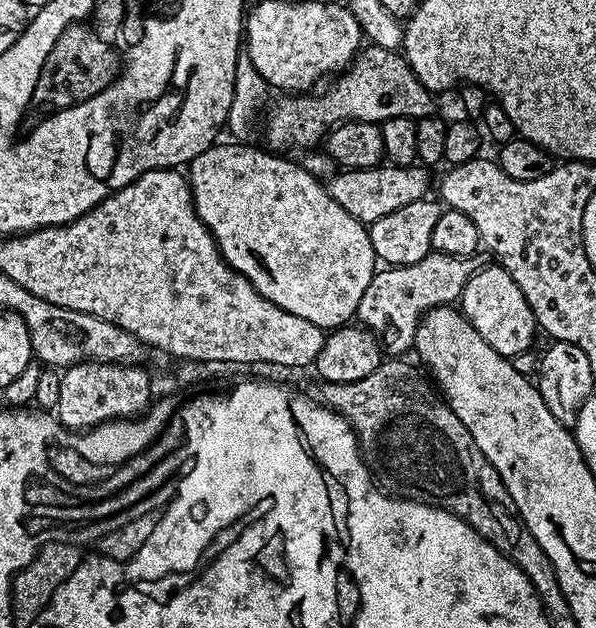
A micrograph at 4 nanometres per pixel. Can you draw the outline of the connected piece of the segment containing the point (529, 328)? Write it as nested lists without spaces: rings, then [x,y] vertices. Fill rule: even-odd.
[[[493,266],[493,268],[481,267],[473,272],[472,277],[466,282],[464,292],[458,301],[459,311],[498,350],[498,354],[509,358],[517,358],[532,344],[532,339],[538,336],[538,325],[518,282],[510,278],[505,268]]]

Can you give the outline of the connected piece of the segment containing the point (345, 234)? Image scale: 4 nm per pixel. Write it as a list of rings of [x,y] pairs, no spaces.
[[[244,142],[232,143],[236,144],[213,144],[195,156],[190,165],[196,213],[216,239],[221,256],[252,283],[262,298],[274,302],[274,306],[298,314],[298,318],[306,318],[306,322],[314,322],[314,326],[325,330],[347,325],[351,321],[348,319],[356,316],[362,294],[366,294],[366,286],[370,286],[378,271],[368,228],[358,218],[346,214],[346,210],[334,202],[327,187],[319,184],[302,165],[272,150],[263,152],[260,148],[240,144]]]

